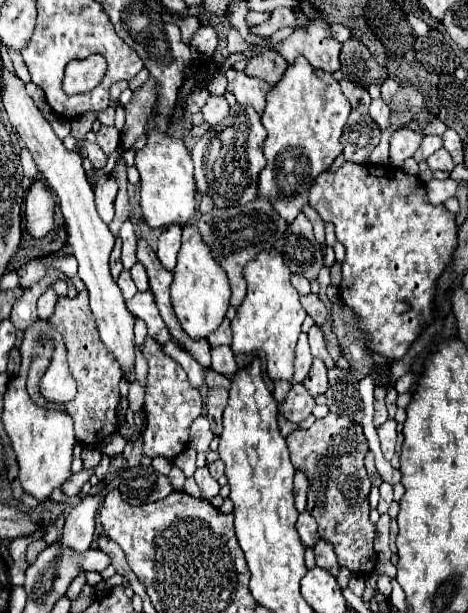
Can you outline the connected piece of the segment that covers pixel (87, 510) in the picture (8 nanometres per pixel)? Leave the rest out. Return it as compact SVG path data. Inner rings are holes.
M95 492L85 496L77 506L69 510L65 520L65 532L63 538L59 540L63 546L73 548L77 552L85 552L91 548L99 502L101 502L101 492Z

